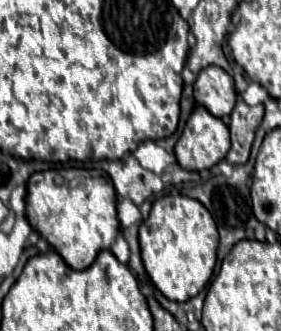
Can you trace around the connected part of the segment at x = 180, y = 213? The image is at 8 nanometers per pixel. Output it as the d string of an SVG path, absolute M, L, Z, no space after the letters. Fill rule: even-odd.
M162 196L140 224L140 252L152 284L172 302L194 298L210 280L216 264L218 230L210 212L188 196Z

